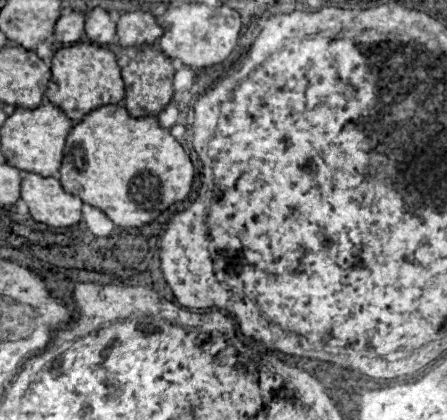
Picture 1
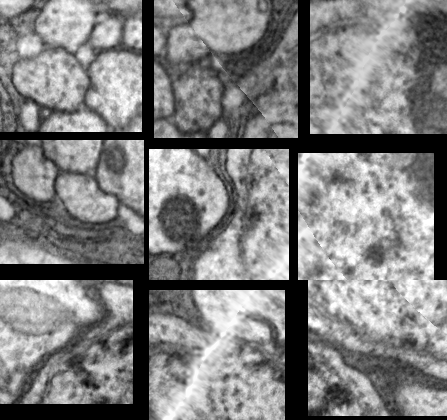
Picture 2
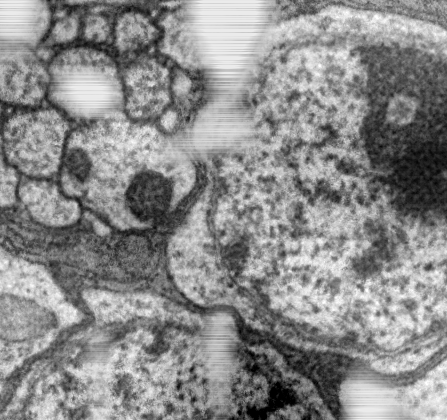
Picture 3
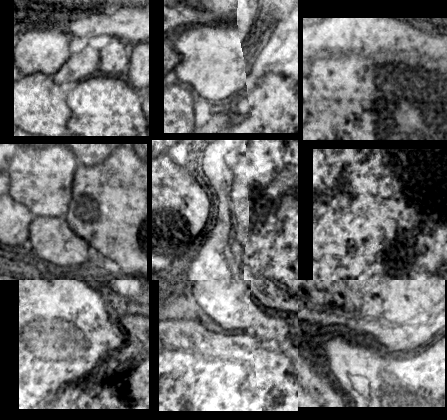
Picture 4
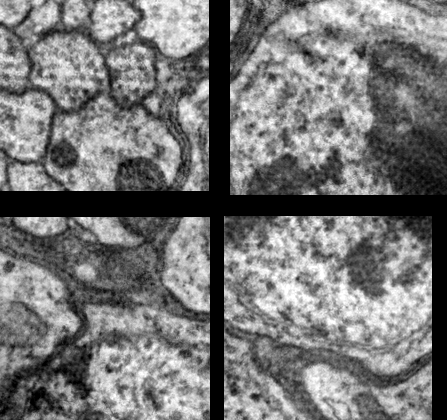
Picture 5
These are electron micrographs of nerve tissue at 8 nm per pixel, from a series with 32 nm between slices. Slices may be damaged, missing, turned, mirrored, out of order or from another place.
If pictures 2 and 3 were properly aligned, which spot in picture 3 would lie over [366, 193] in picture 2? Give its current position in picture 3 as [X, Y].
[348, 206]

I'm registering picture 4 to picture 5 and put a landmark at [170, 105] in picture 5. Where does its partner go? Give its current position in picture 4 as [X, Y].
[197, 155]

